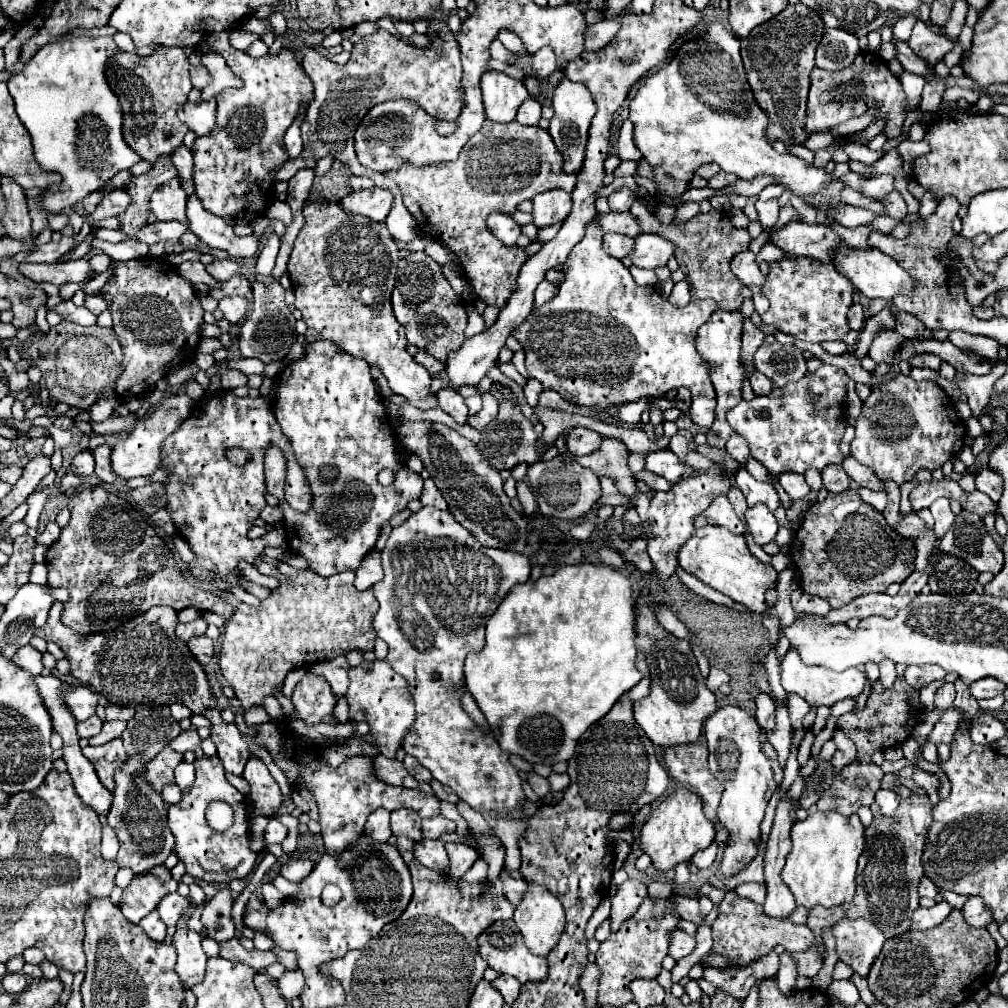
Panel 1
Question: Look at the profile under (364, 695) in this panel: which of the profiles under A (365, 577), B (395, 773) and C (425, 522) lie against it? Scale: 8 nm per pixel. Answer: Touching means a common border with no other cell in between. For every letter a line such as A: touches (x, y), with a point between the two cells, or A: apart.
A: apart
B: touches (385, 756)
C: touches (411, 694)

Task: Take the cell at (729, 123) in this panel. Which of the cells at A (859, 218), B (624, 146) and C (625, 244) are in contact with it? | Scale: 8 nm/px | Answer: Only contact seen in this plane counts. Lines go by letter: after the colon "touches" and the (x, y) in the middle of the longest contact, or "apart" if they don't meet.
A: touches (838, 213)
B: touches (633, 137)
C: apart

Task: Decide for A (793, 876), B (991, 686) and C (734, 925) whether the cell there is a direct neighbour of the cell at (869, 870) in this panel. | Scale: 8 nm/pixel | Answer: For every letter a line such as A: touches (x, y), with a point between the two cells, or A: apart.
A: touches (854, 880)
B: apart
C: touches (814, 934)

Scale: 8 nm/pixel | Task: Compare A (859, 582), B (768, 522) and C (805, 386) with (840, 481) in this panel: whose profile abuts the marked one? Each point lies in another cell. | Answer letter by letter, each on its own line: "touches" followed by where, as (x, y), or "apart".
A: touches (840, 492)
B: apart
C: touches (831, 464)

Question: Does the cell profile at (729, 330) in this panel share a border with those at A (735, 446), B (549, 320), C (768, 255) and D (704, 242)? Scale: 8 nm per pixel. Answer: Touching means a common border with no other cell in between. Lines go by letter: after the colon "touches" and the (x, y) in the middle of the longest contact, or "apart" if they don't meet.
A: touches (727, 438)
B: touches (707, 366)
C: apart
D: touches (728, 311)

